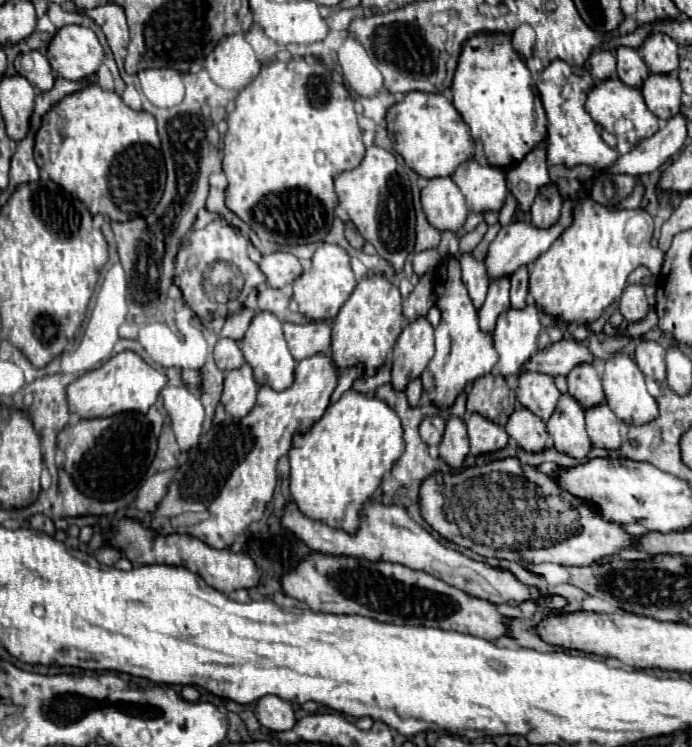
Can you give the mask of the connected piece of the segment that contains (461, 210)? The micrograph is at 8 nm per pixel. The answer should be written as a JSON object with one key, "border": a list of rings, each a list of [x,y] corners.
{"border":[[[436,177],[428,181],[422,189],[422,207],[428,223],[438,231],[458,231],[468,217],[464,195],[450,177]]]}

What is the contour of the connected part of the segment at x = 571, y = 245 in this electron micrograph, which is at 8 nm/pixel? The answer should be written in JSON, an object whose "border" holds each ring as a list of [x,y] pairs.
{"border":[[[558,179],[555,184],[564,199],[578,199],[579,203],[574,209],[570,227],[566,227],[550,249],[532,263],[528,291],[546,315],[556,317],[562,323],[586,325],[594,323],[608,305],[620,299],[626,279],[636,267],[648,265],[650,273],[656,277],[664,253],[650,245],[654,221],[646,211],[608,209],[598,205],[588,194],[577,194],[577,190],[582,190],[577,179]]]}

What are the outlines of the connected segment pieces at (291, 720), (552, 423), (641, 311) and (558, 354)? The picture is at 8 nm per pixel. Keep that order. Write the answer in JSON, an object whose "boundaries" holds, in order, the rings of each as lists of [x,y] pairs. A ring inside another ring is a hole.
{"boundaries":[[[[264,695],[262,699],[258,699],[254,713],[262,727],[270,731],[288,731],[296,723],[290,701],[280,699],[276,695]]],[[[562,395],[554,415],[546,423],[554,449],[574,459],[584,459],[592,449],[592,443],[586,435],[582,411],[584,409],[576,399],[572,399],[570,395]]],[[[628,285],[620,299],[620,313],[628,323],[638,323],[650,311],[642,285]]],[[[562,339],[558,343],[552,343],[544,351],[538,351],[526,363],[524,369],[544,373],[550,377],[558,377],[558,375],[566,377],[574,367],[578,367],[578,363],[592,363],[594,359],[596,357],[592,355],[592,351],[582,343]]]]}

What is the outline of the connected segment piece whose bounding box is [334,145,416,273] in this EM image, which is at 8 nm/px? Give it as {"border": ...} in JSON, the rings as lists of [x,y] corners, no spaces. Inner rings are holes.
{"border":[[[368,147],[362,163],[356,169],[344,171],[334,181],[340,207],[348,213],[350,221],[356,225],[360,235],[372,243],[380,257],[384,257],[396,273],[402,273],[406,257],[414,251],[414,227],[416,215],[412,205],[410,181],[400,169],[396,157],[382,147]]]}

